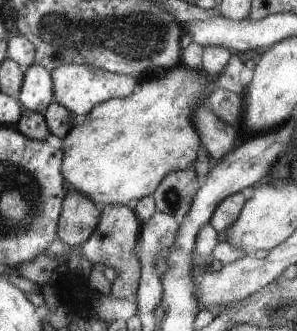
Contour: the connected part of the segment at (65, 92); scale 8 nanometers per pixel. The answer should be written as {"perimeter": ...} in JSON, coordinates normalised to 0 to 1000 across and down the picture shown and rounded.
{"perimeter":[[[219,193],[175,218],[182,239],[182,305],[256,347],[300,347],[337,311],[384,296],[424,296],[461,269],[471,245],[448,230],[391,224],[293,193]]]}

